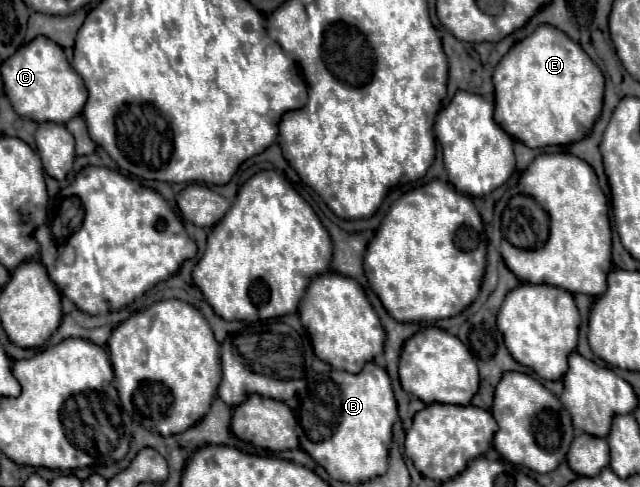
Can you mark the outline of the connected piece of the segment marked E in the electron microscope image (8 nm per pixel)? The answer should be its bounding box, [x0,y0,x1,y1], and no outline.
[494,26,604,148]

